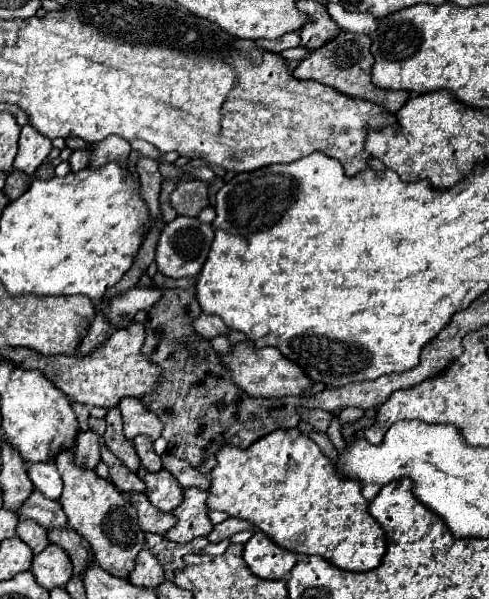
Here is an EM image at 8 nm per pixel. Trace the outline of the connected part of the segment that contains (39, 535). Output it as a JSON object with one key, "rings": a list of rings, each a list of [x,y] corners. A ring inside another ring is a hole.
{"rings":[[[19,521],[17,525],[17,537],[21,537],[31,549],[33,553],[41,553],[41,549],[45,549],[49,545],[49,539],[47,539],[47,531],[43,527],[39,527],[35,521]]]}

